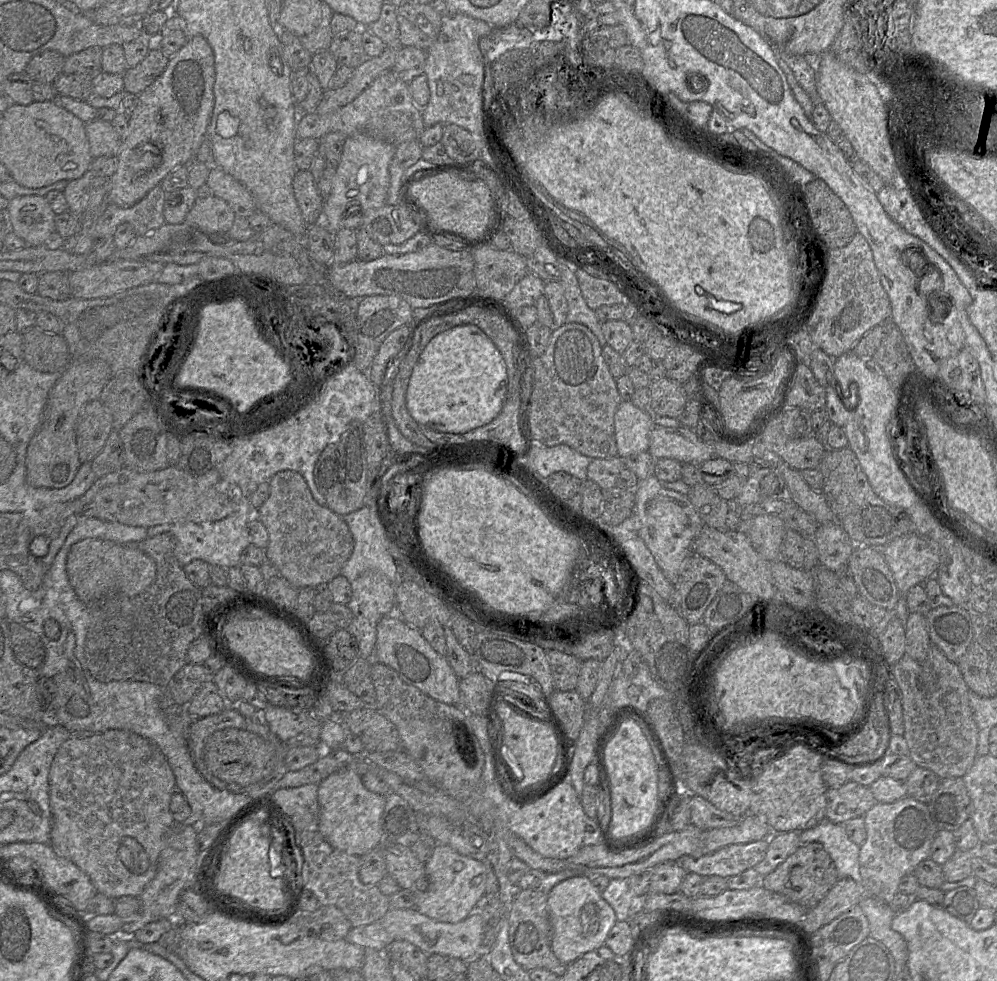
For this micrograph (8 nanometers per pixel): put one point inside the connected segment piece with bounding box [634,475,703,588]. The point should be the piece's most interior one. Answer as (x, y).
(669, 524)

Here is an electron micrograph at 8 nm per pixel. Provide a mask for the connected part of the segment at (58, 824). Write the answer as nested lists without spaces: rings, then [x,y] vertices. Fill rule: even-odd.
[[[106,730],[93,734],[72,734],[58,749],[49,772],[51,833],[50,844],[61,857],[76,864],[90,878],[99,893],[116,899],[120,896],[139,896],[145,886],[154,878],[166,837],[176,825],[170,812],[170,801],[176,789],[175,776],[160,749],[148,739],[126,730]]]

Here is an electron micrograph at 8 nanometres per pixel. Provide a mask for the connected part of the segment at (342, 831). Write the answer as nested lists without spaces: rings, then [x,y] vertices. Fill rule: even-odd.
[[[347,766],[333,772],[319,783],[319,830],[334,848],[350,855],[362,856],[383,842],[381,817],[386,795],[369,791],[361,776]]]

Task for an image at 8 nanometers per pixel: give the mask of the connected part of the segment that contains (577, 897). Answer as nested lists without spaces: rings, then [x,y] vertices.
[[[578,874],[555,885],[547,894],[547,906],[551,922],[551,949],[563,964],[570,964],[587,952],[605,945],[608,933],[617,922],[613,908],[605,901],[601,892],[587,875]]]

